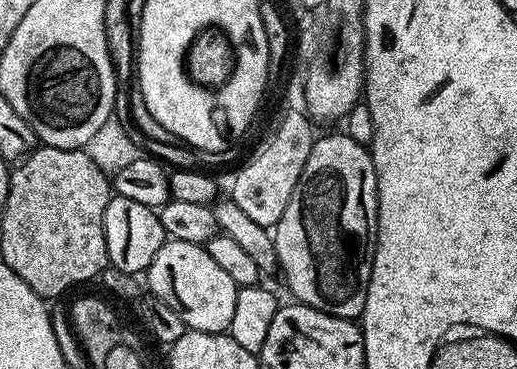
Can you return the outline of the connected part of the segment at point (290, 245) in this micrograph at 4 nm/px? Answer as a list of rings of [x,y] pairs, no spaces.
[[[346,132],[331,133],[328,137],[320,136],[315,142],[313,151],[309,151],[309,159],[305,159],[305,171],[301,171],[301,179],[289,199],[289,207],[285,207],[285,215],[273,227],[275,238],[275,254],[279,260],[281,278],[287,284],[287,289],[292,293],[294,300],[300,305],[308,305],[322,313],[328,313],[334,317],[346,317],[355,319],[360,316],[365,307],[365,295],[371,278],[371,264],[375,258],[375,232],[379,230],[379,192],[377,191],[377,179],[375,168],[368,146],[349,139]]]

